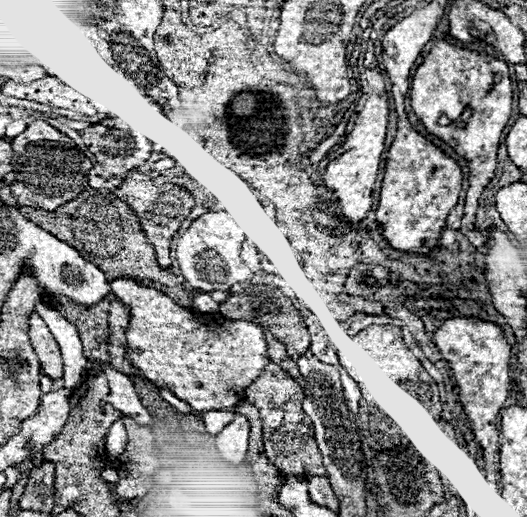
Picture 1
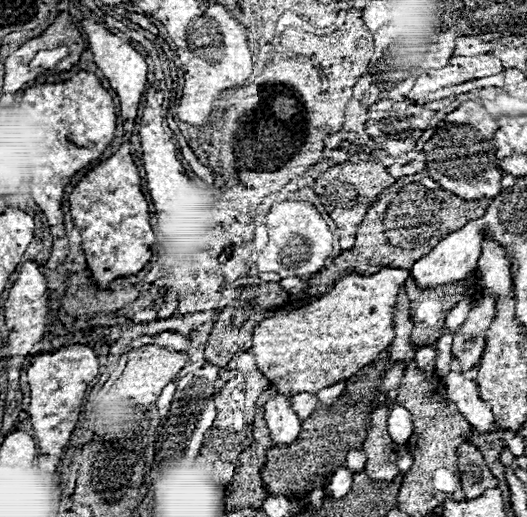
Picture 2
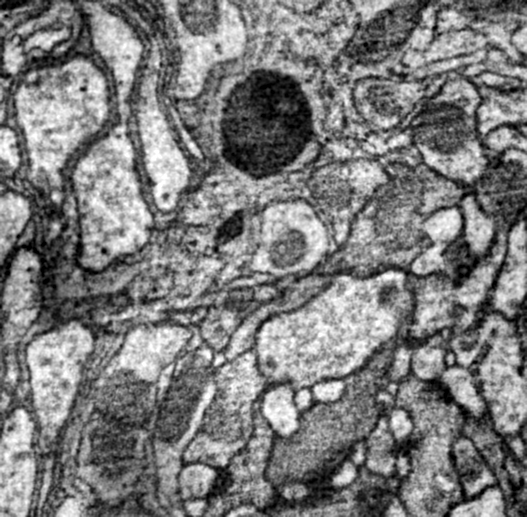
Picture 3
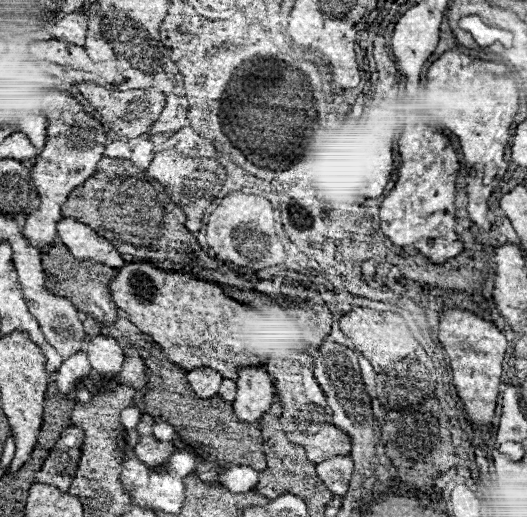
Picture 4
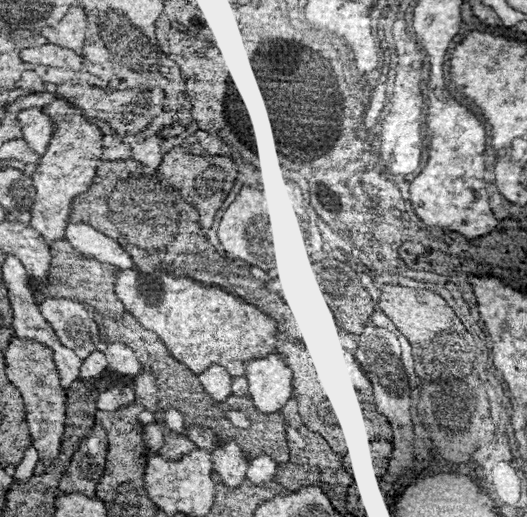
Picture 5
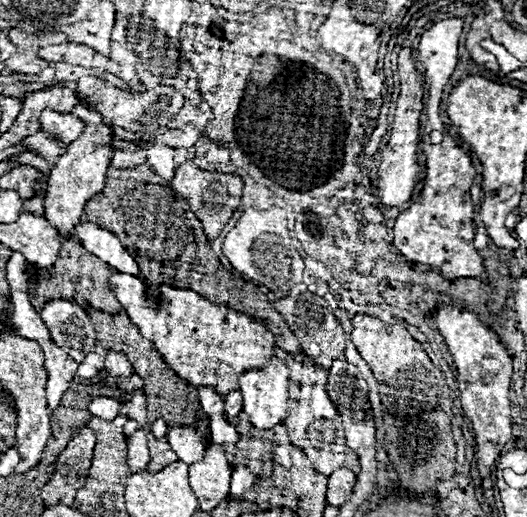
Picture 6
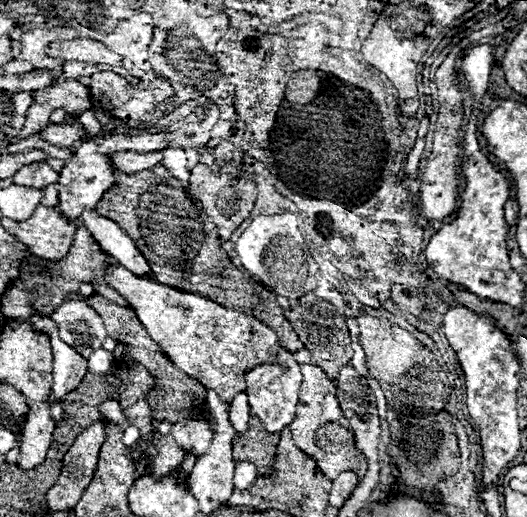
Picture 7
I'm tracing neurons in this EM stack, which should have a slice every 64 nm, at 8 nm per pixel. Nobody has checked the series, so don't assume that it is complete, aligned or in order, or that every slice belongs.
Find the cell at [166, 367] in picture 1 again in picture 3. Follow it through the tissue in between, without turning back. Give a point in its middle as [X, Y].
[337, 332]

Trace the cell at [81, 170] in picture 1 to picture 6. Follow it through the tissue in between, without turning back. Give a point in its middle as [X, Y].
[81, 170]

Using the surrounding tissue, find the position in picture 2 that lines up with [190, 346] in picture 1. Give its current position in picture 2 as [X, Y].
[320, 330]

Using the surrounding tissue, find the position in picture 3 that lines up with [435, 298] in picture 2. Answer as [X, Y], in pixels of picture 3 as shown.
[433, 294]

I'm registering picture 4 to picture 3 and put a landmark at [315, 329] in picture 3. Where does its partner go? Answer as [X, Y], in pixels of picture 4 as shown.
[218, 319]

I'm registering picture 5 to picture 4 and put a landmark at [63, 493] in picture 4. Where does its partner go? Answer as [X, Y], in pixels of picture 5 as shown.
[89, 494]

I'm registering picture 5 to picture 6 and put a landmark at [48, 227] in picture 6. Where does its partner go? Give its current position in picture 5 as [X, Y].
[38, 229]

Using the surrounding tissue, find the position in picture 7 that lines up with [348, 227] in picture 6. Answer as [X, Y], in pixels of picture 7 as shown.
[360, 231]

